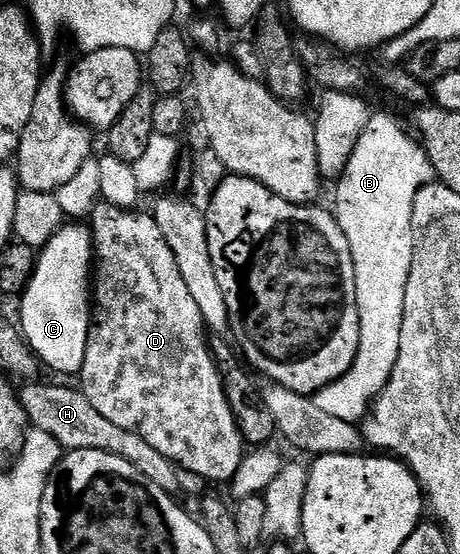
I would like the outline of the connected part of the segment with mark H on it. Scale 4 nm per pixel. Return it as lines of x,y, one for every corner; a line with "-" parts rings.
35,386
32,390
22,391
21,397
28,423
34,429
49,432
49,436
53,436
53,440
57,440
66,451
107,451
110,454
121,456
123,460
134,464
137,472
145,476
145,480
157,484
157,488
161,488
167,494
176,493
175,489
179,486
181,474
175,463
169,461
155,448
150,447
141,436
110,423
97,408
93,407
93,404
90,404
82,389
69,386

